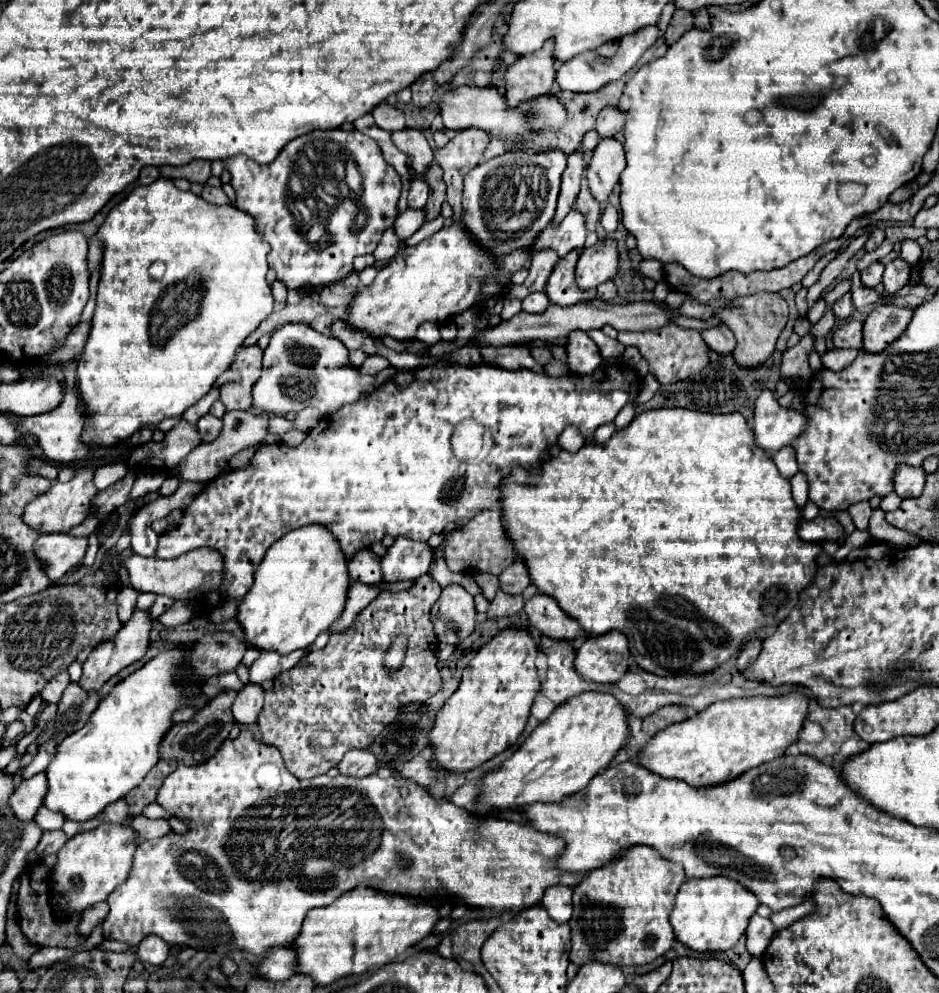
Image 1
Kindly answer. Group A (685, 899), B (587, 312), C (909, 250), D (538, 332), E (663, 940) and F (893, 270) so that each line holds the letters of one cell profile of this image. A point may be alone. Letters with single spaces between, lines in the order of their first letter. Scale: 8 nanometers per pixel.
A
B D
C
E
F

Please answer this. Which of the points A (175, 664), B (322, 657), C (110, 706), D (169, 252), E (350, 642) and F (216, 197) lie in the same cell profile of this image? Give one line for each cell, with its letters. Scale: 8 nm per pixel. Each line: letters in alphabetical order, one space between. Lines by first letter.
A C
B E
D
F

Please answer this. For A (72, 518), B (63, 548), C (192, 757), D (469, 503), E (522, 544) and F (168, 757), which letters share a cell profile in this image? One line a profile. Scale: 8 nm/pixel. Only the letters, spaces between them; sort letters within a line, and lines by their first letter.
A
B
C F
D
E

